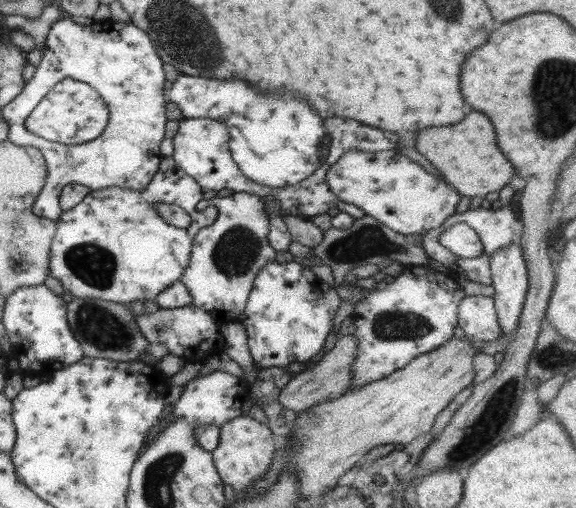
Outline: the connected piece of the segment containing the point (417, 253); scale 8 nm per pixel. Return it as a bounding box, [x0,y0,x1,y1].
[312,215,428,285]

